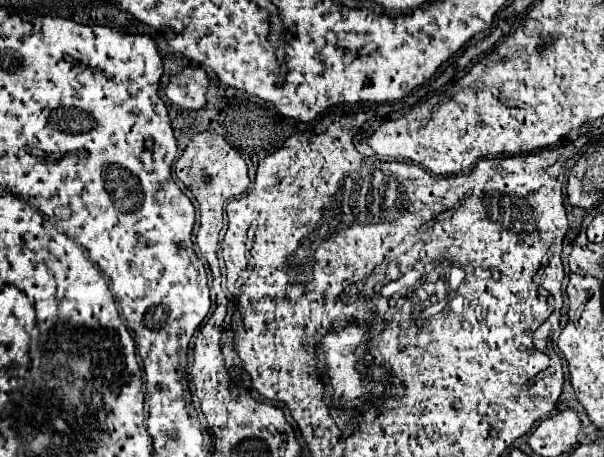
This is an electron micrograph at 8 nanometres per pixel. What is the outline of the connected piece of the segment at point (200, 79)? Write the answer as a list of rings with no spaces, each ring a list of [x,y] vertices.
[[[186,67],[182,73],[174,75],[166,87],[166,97],[182,109],[200,109],[206,104],[209,78],[200,67]]]

